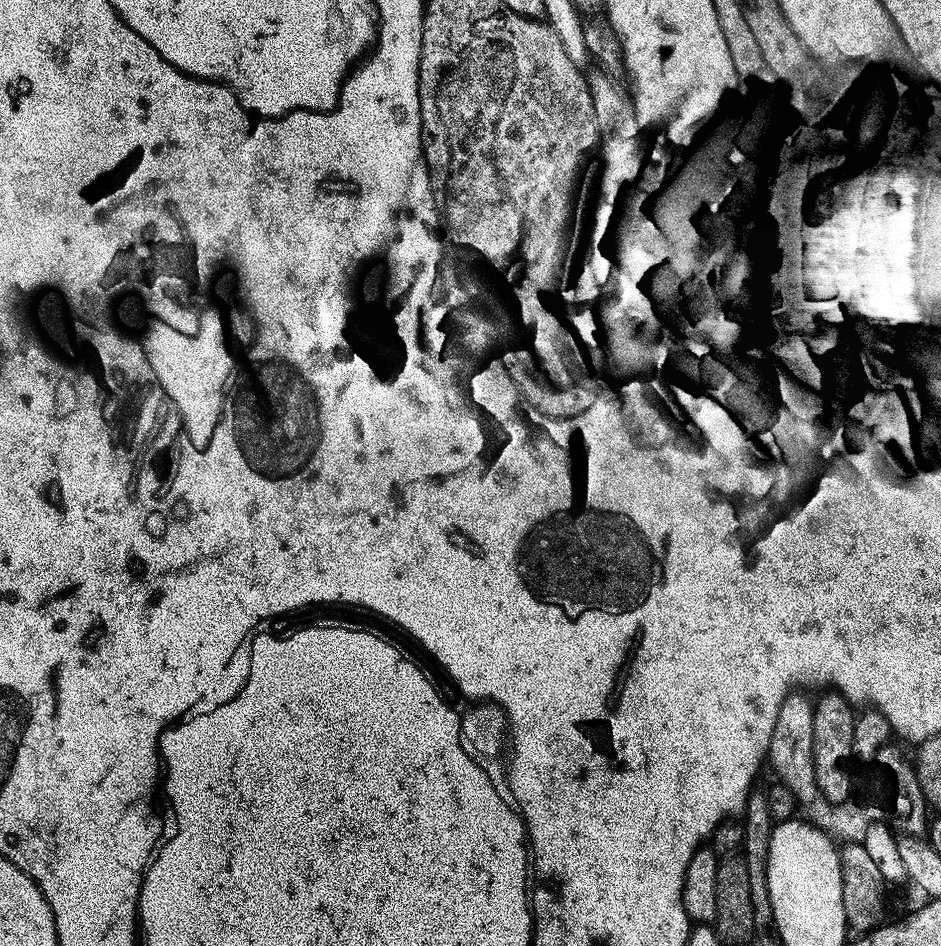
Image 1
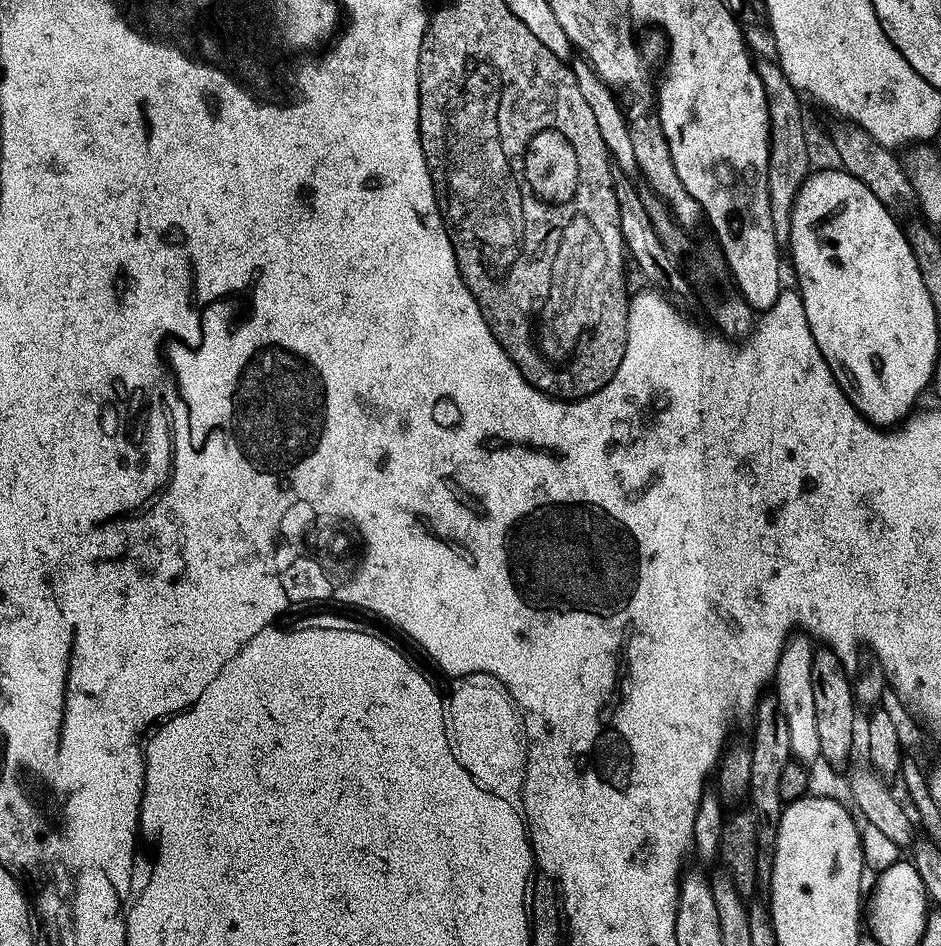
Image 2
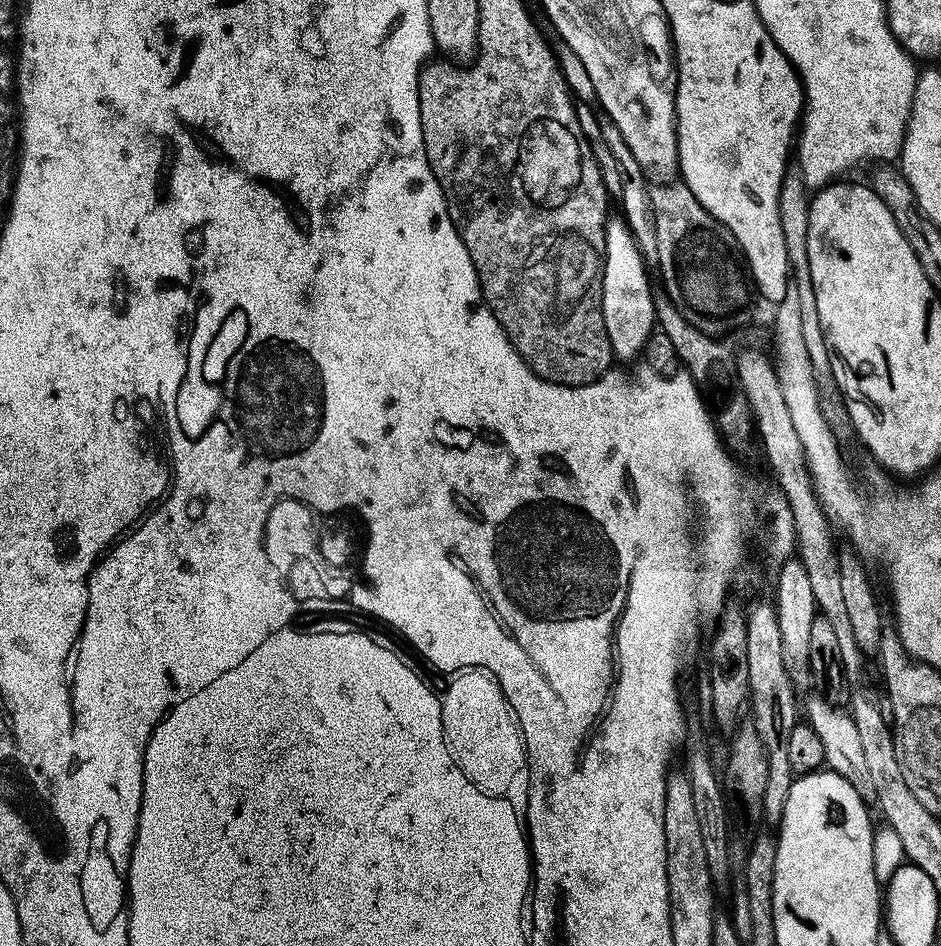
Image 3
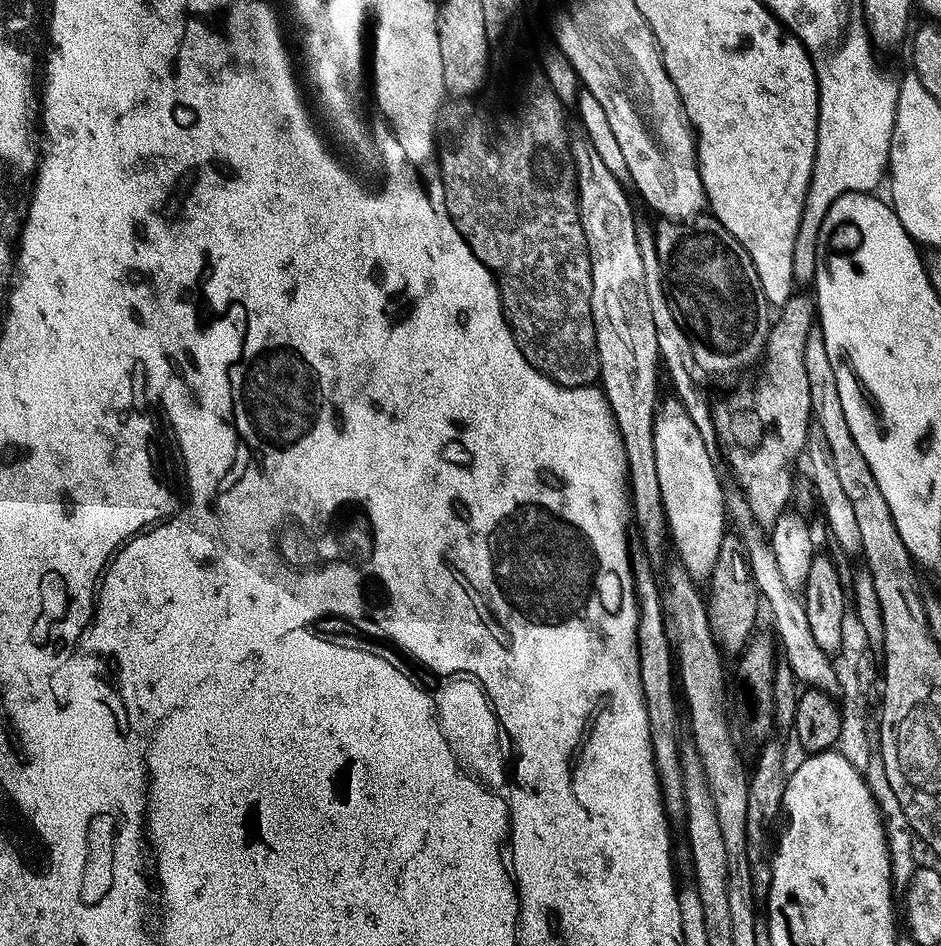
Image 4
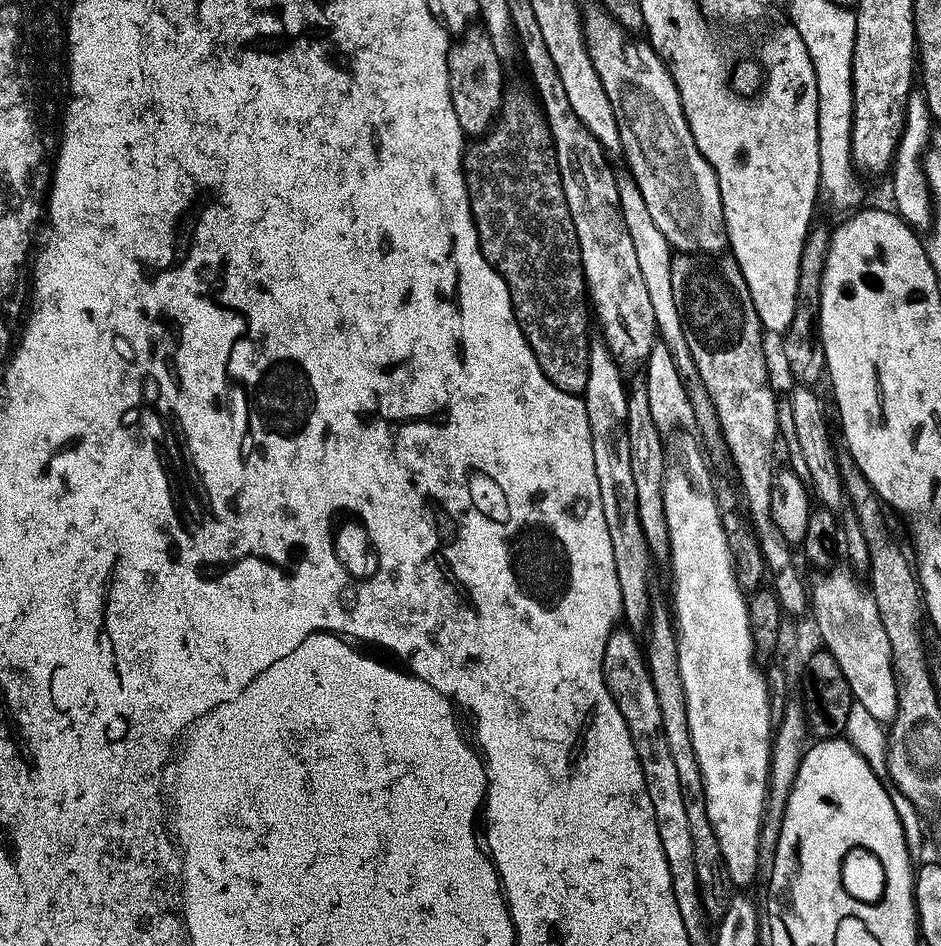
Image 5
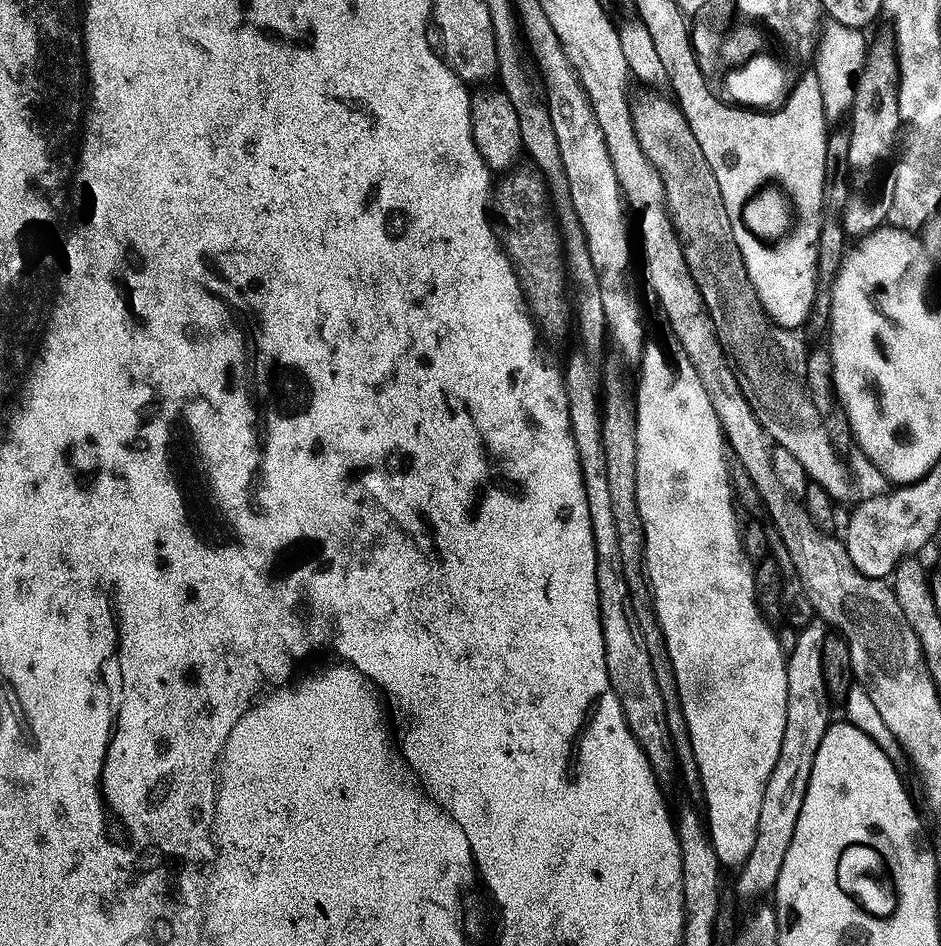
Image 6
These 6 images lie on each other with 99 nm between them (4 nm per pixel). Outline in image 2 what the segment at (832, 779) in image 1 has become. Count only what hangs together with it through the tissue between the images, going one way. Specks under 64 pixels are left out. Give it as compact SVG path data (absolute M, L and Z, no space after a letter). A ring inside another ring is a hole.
M820 646L812 653L810 682L814 682L814 715L818 729L820 758L832 764L837 770L849 763L853 741L853 723L858 709L853 681L850 672L844 669L845 661L827 646Z

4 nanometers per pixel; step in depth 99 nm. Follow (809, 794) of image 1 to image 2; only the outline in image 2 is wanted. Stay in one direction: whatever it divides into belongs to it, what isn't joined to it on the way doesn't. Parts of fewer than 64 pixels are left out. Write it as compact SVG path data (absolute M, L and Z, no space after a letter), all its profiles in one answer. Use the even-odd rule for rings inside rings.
M793 635L780 652L780 661L774 677L774 695L780 704L782 718L786 718L786 734L790 736L791 755L805 766L809 766L820 757L814 715L814 682L810 682L813 651L813 641L807 635Z

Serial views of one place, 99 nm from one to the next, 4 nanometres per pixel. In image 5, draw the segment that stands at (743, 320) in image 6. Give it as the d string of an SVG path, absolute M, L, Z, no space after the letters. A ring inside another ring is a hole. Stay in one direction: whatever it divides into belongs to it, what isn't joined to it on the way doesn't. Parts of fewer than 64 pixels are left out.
M603 6L592 8L589 12L587 9L583 13L582 23L584 44L594 62L594 68L598 70L598 76L602 78L602 86L606 86L606 98L610 98L610 106L618 122L620 152L628 163L627 171L638 190L642 190L642 199L650 209L650 219L658 225L662 234L666 234L666 242L677 253L703 254L707 257L706 255L712 256L715 252L725 251L728 248L728 231L724 225L724 207L718 178L710 162L706 162L702 150L698 150L694 134L690 134L674 78L670 78L662 58L652 49L647 39L633 38L625 32L624 27L609 16Z

